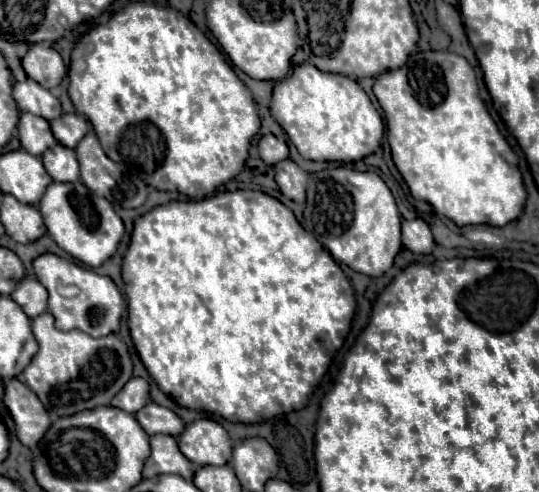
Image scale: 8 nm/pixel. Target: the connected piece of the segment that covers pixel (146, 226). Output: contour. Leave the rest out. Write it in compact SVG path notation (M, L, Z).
M221 191L201 201L171 201L167 205L151 209L149 213L145 213L135 221L135 231L131 237L129 251L123 257L123 283L129 303L127 323L131 339L139 351L145 369L161 387L161 391L181 407L221 415L231 423L265 423L267 419L305 407L309 395L327 373L333 353L341 347L343 339L347 337L357 305L355 291L343 269L331 257L331 253L321 247L321 243L315 239L313 233L305 231L299 225L291 209L287 209L281 201L261 191Z

